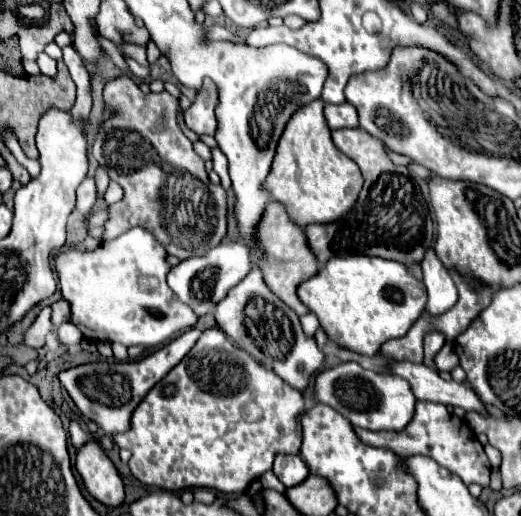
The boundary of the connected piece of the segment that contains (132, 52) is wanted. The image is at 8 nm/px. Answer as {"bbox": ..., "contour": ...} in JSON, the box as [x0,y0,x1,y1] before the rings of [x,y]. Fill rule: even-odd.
{"bbox":[120,44,148,66],"contour":[[[126,44],[124,48],[120,48],[120,52],[122,52],[122,56],[124,56],[124,58],[132,58],[132,60],[136,60],[138,64],[148,66],[148,60],[146,60],[146,50],[144,50],[142,46],[136,46],[136,44]]]}

